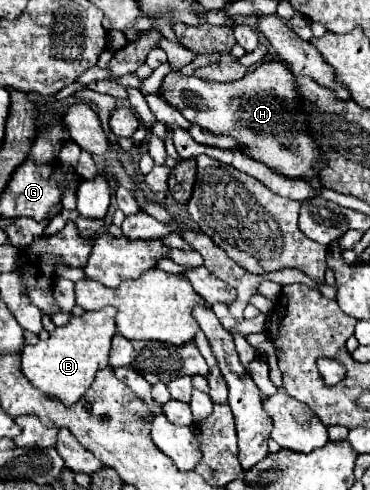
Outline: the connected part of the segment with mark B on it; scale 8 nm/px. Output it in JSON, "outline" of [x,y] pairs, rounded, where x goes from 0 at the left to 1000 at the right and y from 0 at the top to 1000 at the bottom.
{"outline":[[[286,624],[259,637],[227,637],[222,645],[195,645],[178,665],[135,678],[130,694],[108,694],[97,706],[59,710],[59,763],[86,788],[135,812],[157,812],[173,829],[195,829],[243,792],[265,755],[292,747],[297,694],[314,682],[308,665],[308,624]]]}

